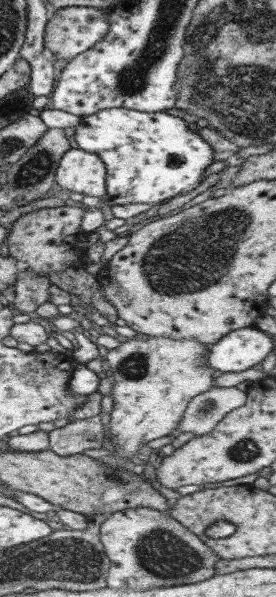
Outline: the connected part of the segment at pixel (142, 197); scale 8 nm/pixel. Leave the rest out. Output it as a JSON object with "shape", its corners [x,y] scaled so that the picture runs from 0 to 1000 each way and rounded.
{"shape":[[[399,181],[293,196],[275,213],[272,236],[304,253],[337,256],[373,266],[384,278],[380,342],[569,342],[601,338],[634,328],[670,328],[721,312],[743,298],[743,285],[772,275],[764,241],[717,223],[685,218],[681,204],[652,196],[609,191],[605,186],[511,188],[464,181]]]}

